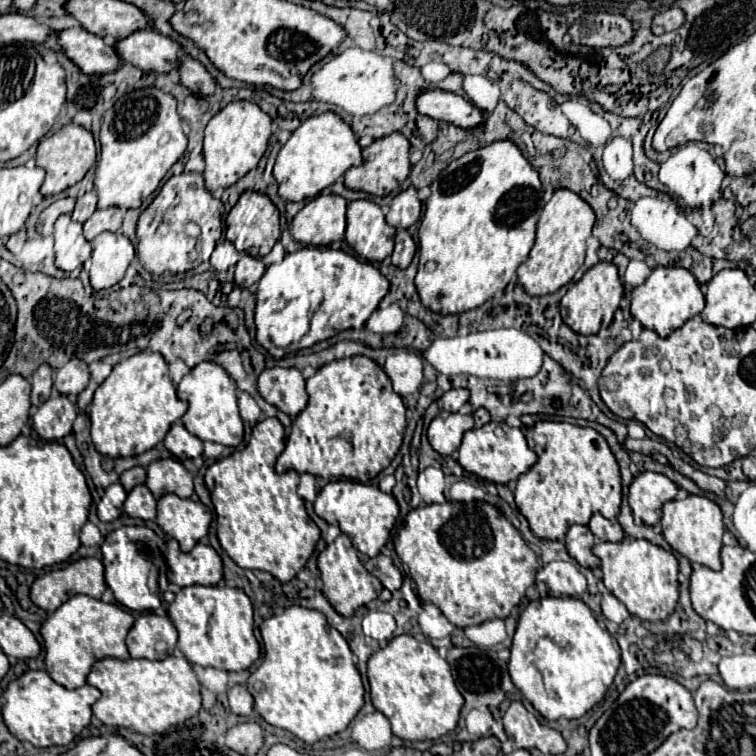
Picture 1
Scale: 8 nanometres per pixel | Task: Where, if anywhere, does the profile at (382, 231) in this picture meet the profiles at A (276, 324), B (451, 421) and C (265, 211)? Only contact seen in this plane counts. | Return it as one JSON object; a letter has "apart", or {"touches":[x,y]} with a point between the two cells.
{"A":{"touches":[367,261]},"B":"apart","C":"apart"}

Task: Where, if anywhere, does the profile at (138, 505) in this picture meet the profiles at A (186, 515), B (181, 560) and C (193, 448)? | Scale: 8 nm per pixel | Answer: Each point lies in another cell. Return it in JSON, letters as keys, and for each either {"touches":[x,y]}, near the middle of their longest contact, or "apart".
{"A":{"touches":[156,509]},"B":"apart","C":"apart"}

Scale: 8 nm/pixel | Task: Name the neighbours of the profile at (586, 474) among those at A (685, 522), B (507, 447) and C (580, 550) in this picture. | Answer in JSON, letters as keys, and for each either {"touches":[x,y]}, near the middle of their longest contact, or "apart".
{"A":"apart","B":{"touches":[532,450]},"C":{"touches":[570,526]}}

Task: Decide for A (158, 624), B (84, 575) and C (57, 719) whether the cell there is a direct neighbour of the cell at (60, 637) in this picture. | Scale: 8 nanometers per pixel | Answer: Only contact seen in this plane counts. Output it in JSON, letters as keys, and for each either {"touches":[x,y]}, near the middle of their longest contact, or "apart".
{"A":{"touches":[126,637]},"B":{"touches":[71,596]},"C":{"touches":[62,684]}}

